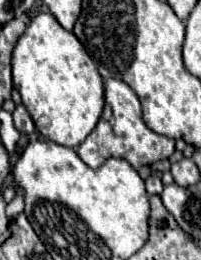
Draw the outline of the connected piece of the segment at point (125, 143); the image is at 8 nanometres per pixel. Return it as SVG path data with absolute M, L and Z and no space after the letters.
M107 78L103 114L97 126L93 128L93 132L85 138L85 142L75 152L89 168L99 168L109 158L123 158L139 170L145 164L153 164L157 160L169 158L175 152L175 140L149 130L141 118L141 104L135 92L123 80Z

